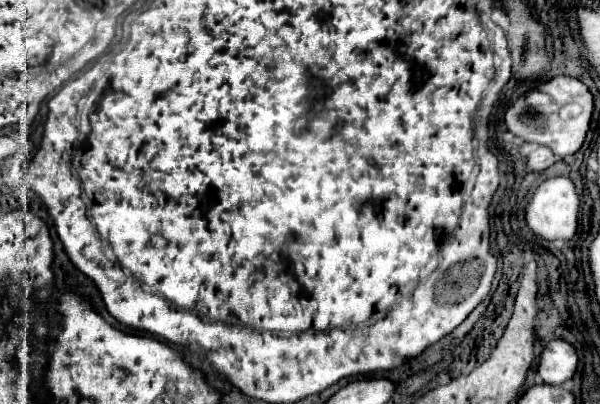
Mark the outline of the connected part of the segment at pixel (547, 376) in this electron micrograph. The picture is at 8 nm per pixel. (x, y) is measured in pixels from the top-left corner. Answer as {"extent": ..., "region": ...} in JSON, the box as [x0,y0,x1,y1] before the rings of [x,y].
{"extent":[538,340,578,386],"region":[[[552,340],[546,344],[546,350],[540,354],[538,376],[544,384],[558,386],[572,378],[578,364],[578,356],[572,344],[564,340]]]}

